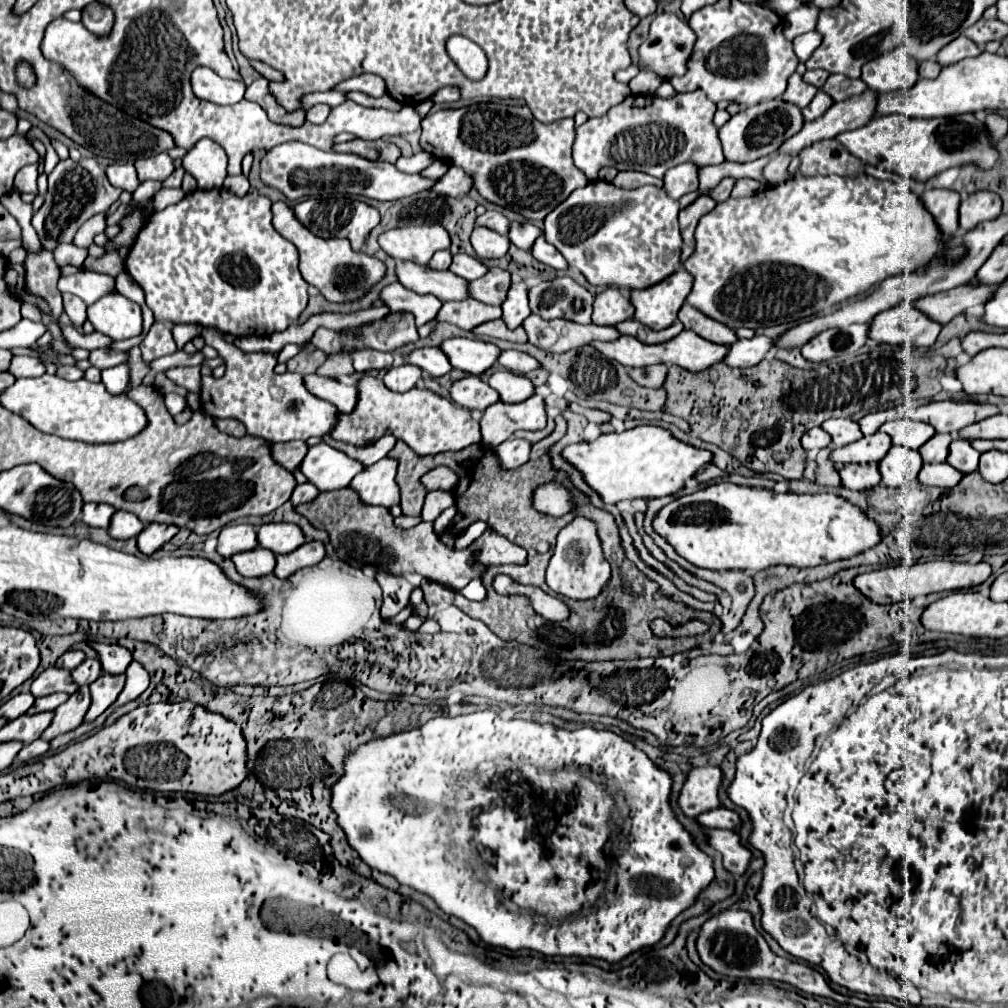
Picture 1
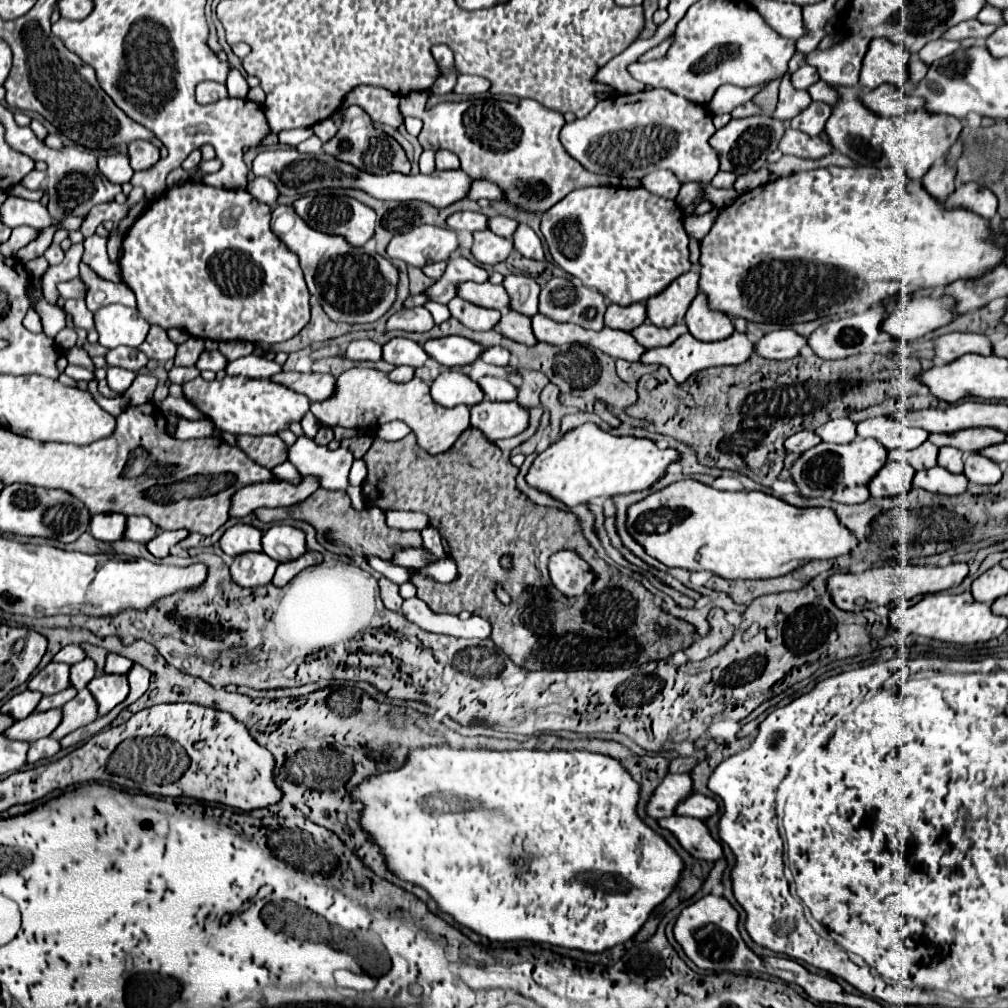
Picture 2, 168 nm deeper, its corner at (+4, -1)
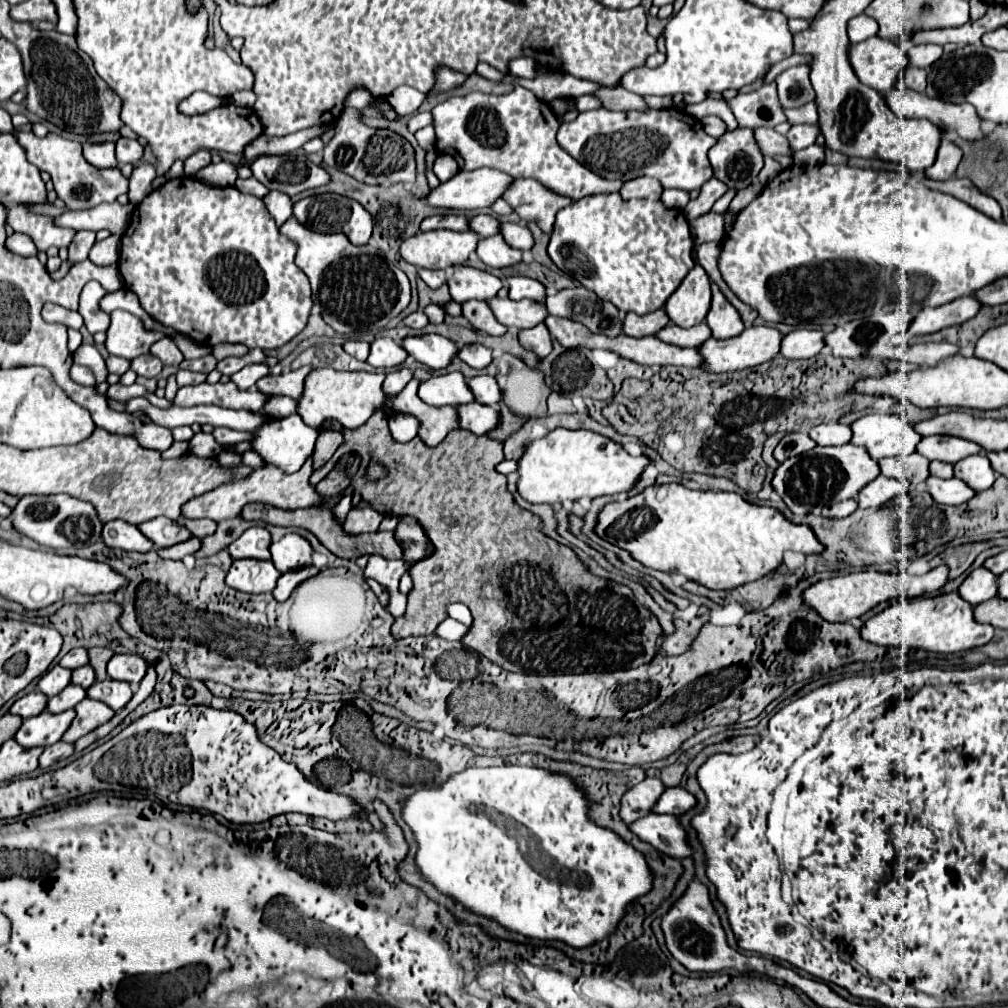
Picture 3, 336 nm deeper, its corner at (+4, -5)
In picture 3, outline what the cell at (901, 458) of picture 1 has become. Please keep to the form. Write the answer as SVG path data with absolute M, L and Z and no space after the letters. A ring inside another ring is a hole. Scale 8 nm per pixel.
M879 475L877 479L873 479L869 485L865 485L859 491L857 501L859 501L861 509L865 509L865 507L881 507L881 505L891 501L893 497L897 497L905 489L907 489L905 483L901 483L901 481L893 479L893 477Z

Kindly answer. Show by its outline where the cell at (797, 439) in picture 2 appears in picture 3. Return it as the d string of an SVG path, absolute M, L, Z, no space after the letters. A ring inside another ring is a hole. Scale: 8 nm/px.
M787 433L779 441L779 445L775 447L775 453L773 455L781 463L781 461L785 461L789 457L795 457L795 455L801 455L801 453L813 449L813 447L815 447L815 441L809 439L807 433Z

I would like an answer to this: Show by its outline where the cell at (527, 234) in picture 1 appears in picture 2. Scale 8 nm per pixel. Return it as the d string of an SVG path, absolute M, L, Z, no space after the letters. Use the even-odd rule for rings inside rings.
M501 215L489 217L489 229L493 233L501 235L501 237L509 237L511 239L513 233L515 233L515 229L517 229L517 221L513 221L509 217L501 217Z

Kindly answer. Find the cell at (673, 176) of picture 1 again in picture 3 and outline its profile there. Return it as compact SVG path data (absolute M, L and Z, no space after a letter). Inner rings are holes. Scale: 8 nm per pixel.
M637 177L623 183L619 193L623 199L661 199L663 185L653 177Z

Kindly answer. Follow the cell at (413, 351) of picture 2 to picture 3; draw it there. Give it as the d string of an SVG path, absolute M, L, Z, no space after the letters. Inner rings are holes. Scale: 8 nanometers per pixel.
M375 339L371 343L371 353L367 363L371 363L373 367L397 367L405 363L407 357L409 355L405 353L401 343L393 339Z

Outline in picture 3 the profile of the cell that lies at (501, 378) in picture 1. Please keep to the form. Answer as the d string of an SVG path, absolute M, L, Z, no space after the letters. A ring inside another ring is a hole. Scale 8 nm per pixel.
M479 375L473 377L469 381L469 387L475 395L475 401L483 403L483 405L497 405L501 401L501 389L497 385L497 381L489 375Z

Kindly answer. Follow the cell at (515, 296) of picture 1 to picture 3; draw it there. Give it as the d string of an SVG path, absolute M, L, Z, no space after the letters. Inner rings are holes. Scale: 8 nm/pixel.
M509 277L509 299L533 299L545 303L545 287L529 277Z

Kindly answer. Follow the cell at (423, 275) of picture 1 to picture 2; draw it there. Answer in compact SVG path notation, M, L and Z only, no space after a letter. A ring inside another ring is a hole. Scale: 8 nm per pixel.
M465 283L459 287L459 297L465 301L473 301L475 305L483 305L489 309L505 311L509 309L509 295L503 285L493 285L493 283Z

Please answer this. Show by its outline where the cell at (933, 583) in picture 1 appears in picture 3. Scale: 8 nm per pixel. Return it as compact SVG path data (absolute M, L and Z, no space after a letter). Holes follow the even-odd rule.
M941 565L931 569L925 575L893 575L893 573L879 573L879 571L861 571L861 573L851 573L843 577L833 577L833 579L823 579L815 585L811 585L805 593L803 599L807 605L811 605L825 621L831 623L845 623L849 619L859 619L865 615L869 609L875 605L897 599L897 597L921 597L927 593L939 591L945 583L949 581L949 567Z

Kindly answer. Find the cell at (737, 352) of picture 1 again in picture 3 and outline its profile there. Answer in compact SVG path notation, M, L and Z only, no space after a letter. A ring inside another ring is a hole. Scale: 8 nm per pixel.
M795 329L781 339L781 355L785 359L809 359L825 347L821 331Z

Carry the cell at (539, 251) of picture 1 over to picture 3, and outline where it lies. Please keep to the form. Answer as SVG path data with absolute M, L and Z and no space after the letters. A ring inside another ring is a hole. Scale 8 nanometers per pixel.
M503 223L501 225L501 235L513 249L519 249L519 251L531 251L533 245L535 245L535 239L525 225Z

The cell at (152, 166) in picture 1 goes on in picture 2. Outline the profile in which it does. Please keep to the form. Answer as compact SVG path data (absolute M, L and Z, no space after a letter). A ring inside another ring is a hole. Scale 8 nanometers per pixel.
M131 141L127 147L129 147L129 159L133 171L149 169L159 159L159 149L149 141Z

